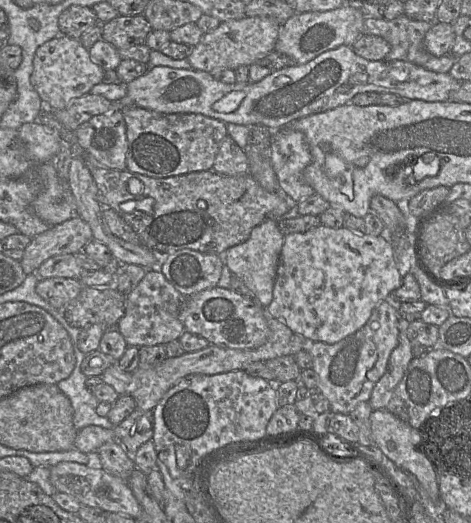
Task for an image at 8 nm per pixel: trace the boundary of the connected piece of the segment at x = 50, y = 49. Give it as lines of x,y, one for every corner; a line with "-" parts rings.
58,35
37,48
33,58
33,71
30,79
46,108
54,111
66,108
75,98
89,93
94,85
102,82
104,71
92,60
88,49
83,46
79,39

